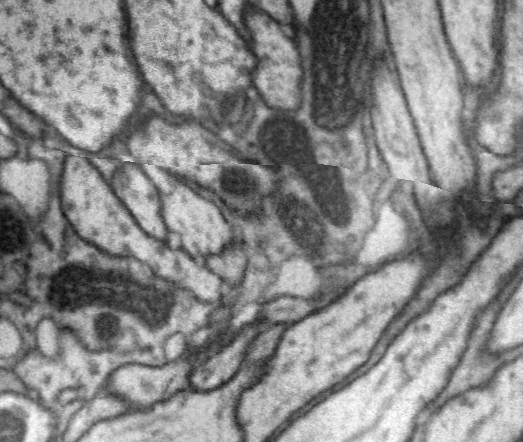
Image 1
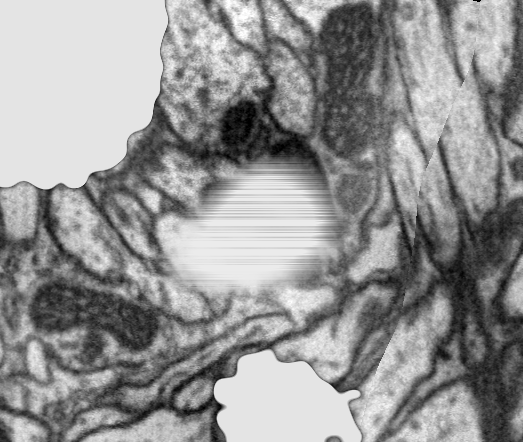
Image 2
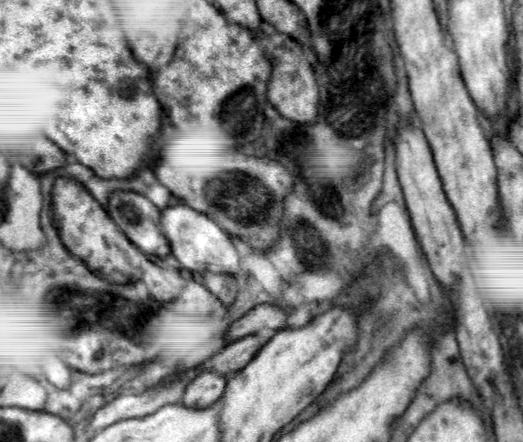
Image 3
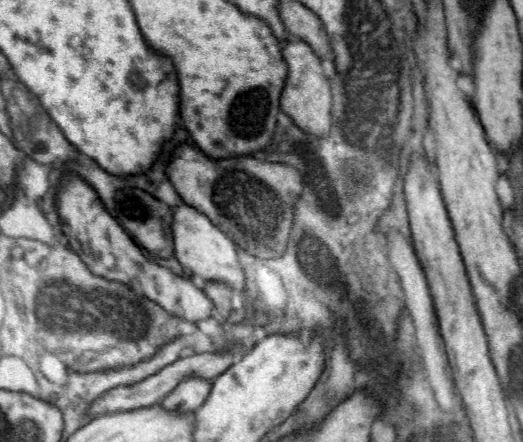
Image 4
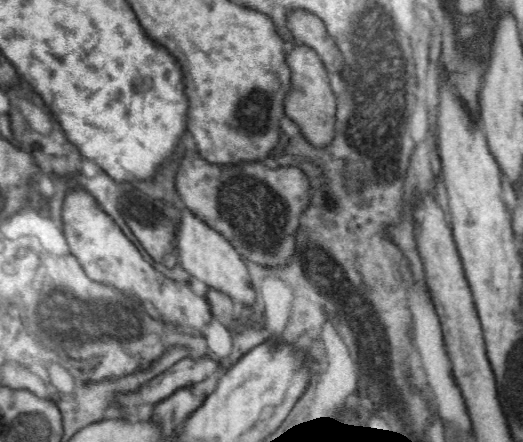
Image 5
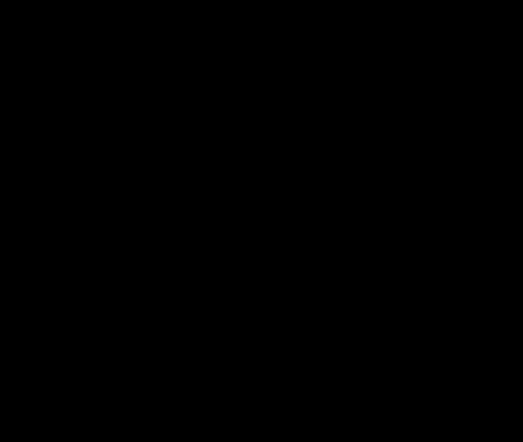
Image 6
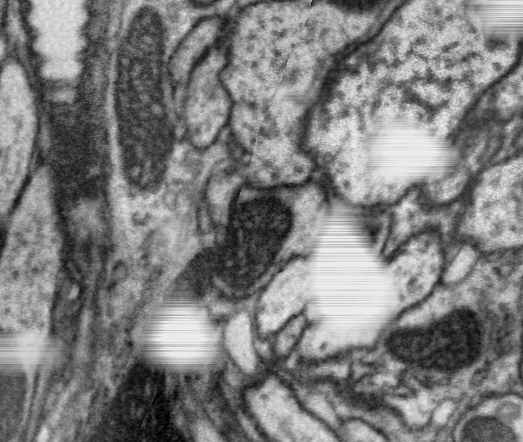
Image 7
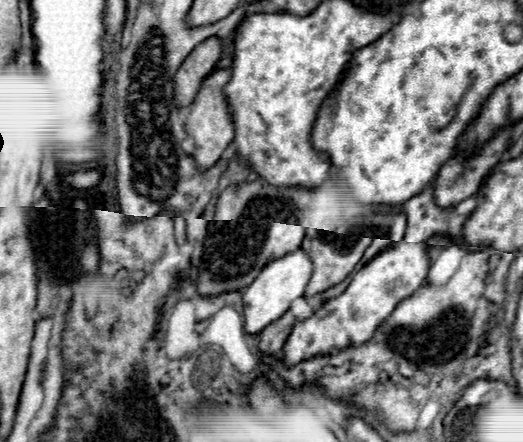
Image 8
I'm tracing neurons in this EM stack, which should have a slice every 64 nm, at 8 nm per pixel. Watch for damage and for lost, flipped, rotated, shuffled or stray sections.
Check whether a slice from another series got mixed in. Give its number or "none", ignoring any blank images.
none

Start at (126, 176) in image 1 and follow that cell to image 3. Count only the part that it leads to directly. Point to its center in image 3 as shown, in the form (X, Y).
(141, 221)

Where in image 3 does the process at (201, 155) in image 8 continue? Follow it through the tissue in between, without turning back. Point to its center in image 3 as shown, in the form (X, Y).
(294, 90)

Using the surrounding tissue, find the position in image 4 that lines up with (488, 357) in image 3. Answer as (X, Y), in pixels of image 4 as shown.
(479, 371)

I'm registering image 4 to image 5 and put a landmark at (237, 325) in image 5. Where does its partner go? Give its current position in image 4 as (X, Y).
(237, 325)

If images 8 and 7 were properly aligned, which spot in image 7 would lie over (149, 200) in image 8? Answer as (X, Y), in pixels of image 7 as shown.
(140, 189)

